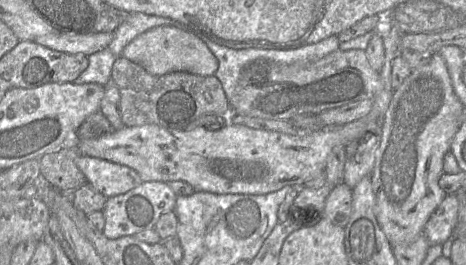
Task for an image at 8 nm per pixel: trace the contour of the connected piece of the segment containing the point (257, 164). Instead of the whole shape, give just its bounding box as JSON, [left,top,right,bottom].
[77,60,394,195]

